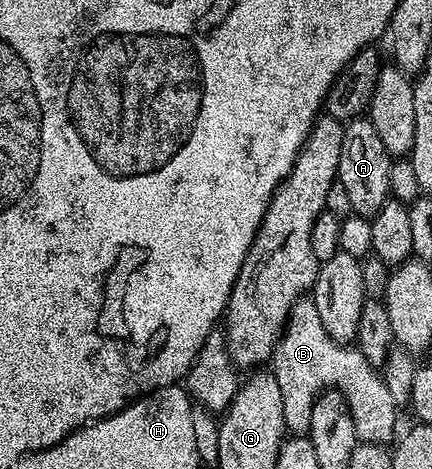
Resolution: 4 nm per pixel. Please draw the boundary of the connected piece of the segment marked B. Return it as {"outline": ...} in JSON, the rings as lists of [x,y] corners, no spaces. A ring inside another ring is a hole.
{"outline":[[[299,299],[294,304],[294,310],[290,312],[290,317],[286,321],[286,329],[278,338],[278,345],[274,349],[272,372],[276,383],[280,383],[280,396],[284,403],[284,423],[291,434],[309,434],[310,416],[315,401],[327,391],[337,391],[341,393],[347,407],[350,408],[354,426],[363,442],[385,446],[395,440],[394,428],[398,425],[400,409],[392,403],[392,395],[388,391],[386,380],[375,366],[368,363],[368,359],[357,347],[337,341],[326,330],[324,323],[320,323],[320,315],[316,311],[313,300]]]}

